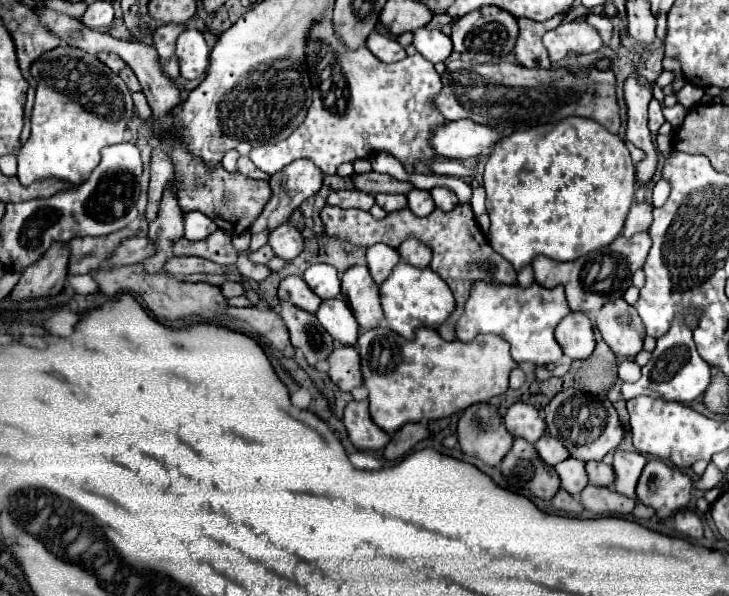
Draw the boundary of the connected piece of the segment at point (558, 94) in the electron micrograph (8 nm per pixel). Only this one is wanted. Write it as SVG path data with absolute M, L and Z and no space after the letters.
M455 59L447 63L443 73L443 91L435 103L447 121L473 119L481 125L505 129L527 129L539 123L557 123L571 115L595 119L615 135L621 127L615 75L613 71L599 71L593 67L585 67L573 75L563 67L527 69L515 63L471 65Z

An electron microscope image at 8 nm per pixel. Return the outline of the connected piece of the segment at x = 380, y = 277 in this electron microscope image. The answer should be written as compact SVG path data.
M375 243L367 249L367 267L377 285L381 285L391 275L397 263L399 263L399 253L385 243Z

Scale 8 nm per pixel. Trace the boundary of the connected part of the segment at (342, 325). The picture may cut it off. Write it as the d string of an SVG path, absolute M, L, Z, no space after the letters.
M341 297L327 299L321 303L319 311L315 313L319 323L331 333L335 341L341 345L355 345L359 337L359 325Z

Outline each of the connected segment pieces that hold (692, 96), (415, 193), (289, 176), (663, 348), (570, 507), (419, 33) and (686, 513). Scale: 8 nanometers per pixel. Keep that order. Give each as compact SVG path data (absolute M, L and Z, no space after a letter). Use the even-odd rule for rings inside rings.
M687 83L679 93L677 93L677 101L681 105L685 105L687 109L695 107L697 103L701 103L701 97L705 95L705 89L703 87L695 87L693 83Z
M413 189L411 193L407 193L407 199L409 199L409 209L411 209L417 217L427 217L427 215L431 215L431 211L435 209L435 203L433 203L429 191Z
M299 159L289 163L283 171L271 175L269 179L273 197L259 215L259 219L253 223L251 233L261 231L273 231L275 227L287 223L289 215L311 195L315 195L321 189L323 173L315 163L307 159Z
M677 315L667 335L657 339L657 347L651 355L651 361L641 369L643 375L637 383L623 383L621 393L625 399L633 399L639 395L657 395L667 401L679 401L679 403L691 403L697 397L703 395L703 391L709 385L709 365L701 359L701 355L695 349L693 333L685 327L683 315Z
M559 489L557 495L551 499L551 507L553 507L553 511L563 513L563 515L571 515L571 517L575 517L583 511L583 505L579 503L579 499L575 499L573 495L569 495L563 489Z
M427 27L415 31L413 45L431 63L445 61L451 55L451 51L453 51L453 43L451 43L451 39L443 31L437 31L437 29L431 31Z
M683 509L673 519L675 519L675 529L679 533L683 533L691 539L701 539L703 537L703 525L701 525L701 519L697 517L695 511Z

